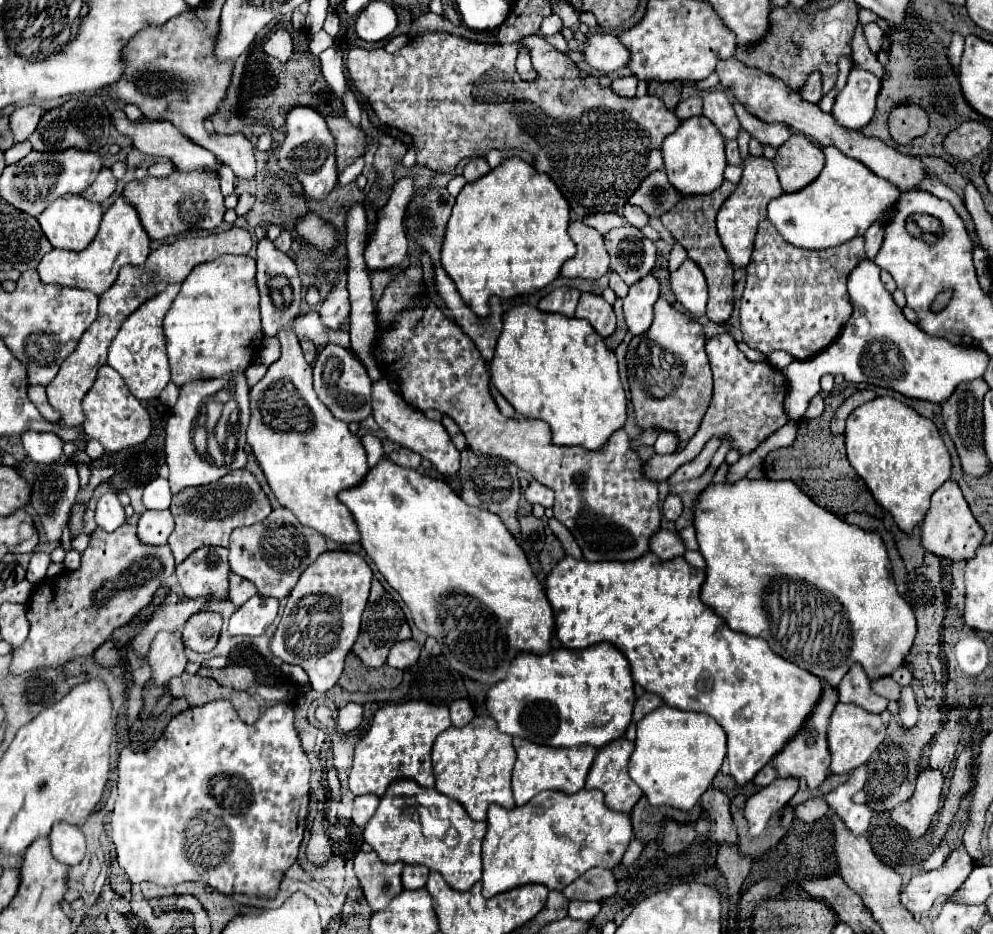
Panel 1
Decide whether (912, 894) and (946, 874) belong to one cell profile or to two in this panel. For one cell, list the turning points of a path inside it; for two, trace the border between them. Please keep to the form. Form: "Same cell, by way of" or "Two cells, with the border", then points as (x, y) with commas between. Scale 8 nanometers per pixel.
Same cell, by way of (929, 897)

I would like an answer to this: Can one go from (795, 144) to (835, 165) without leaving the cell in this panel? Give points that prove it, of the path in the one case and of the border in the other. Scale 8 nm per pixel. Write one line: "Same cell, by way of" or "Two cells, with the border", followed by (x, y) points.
Two cells, with the border (784, 193), (796, 193), (819, 177), (821, 171), (825, 168), (826, 161), (823, 148)

